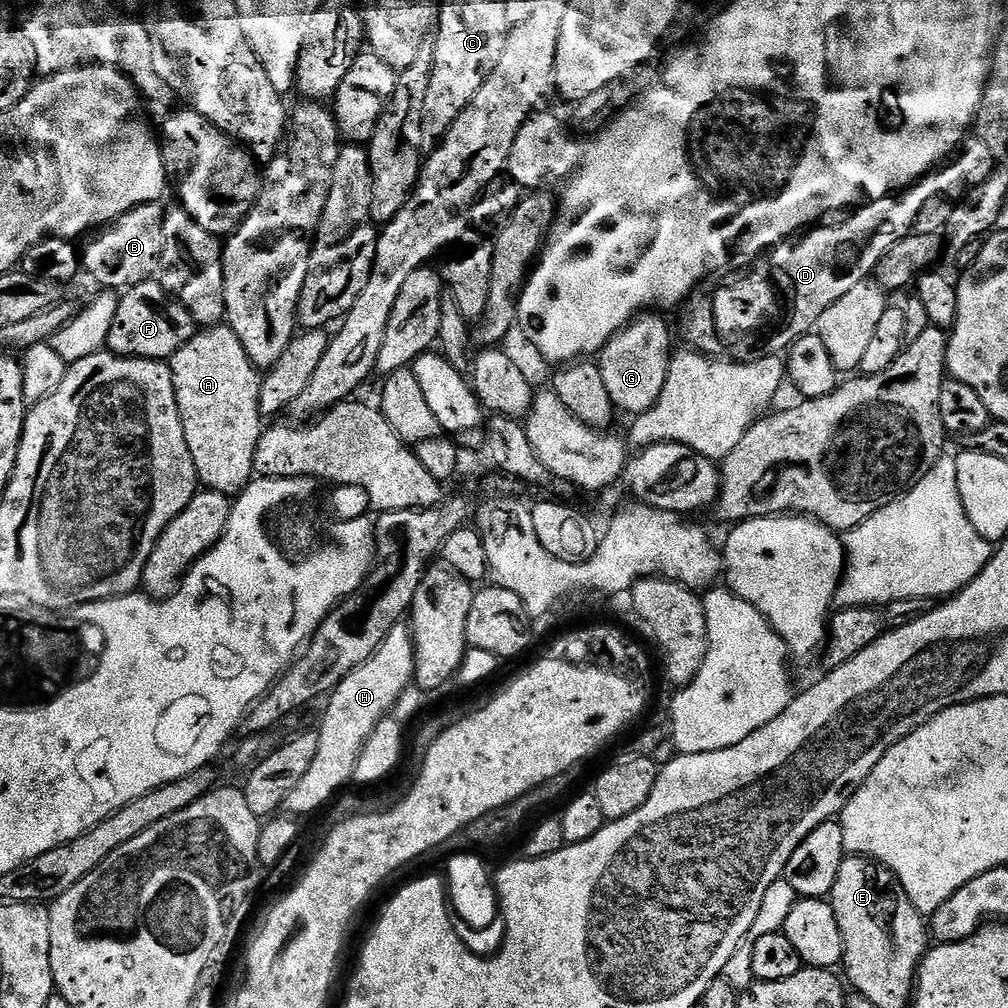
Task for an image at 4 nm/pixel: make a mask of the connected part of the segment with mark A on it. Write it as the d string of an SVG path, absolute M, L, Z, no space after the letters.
M210 326L197 331L196 336L186 342L186 346L172 355L170 367L182 434L190 450L190 458L194 458L197 481L209 492L221 492L229 498L239 496L254 479L254 450L258 450L262 431L261 369L256 367L250 354L246 354L246 346L242 346L238 334L234 334L234 330L227 326Z

